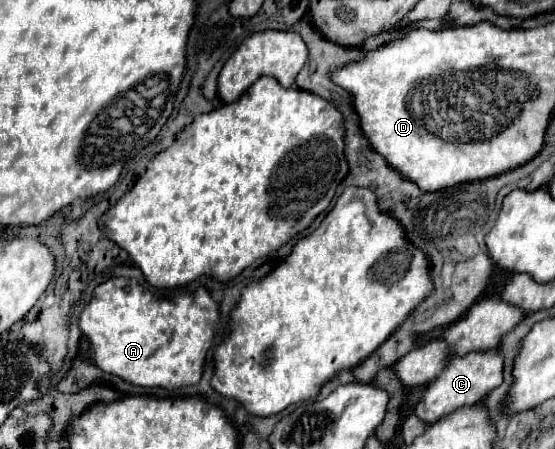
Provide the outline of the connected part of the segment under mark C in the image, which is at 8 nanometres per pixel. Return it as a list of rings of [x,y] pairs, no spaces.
[[[479,351],[479,353],[467,353],[463,357],[451,357],[451,361],[445,365],[443,373],[427,385],[423,399],[415,407],[415,415],[431,425],[433,421],[439,421],[439,417],[463,407],[463,405],[477,405],[485,399],[485,395],[501,385],[503,377],[503,359],[497,351]]]

